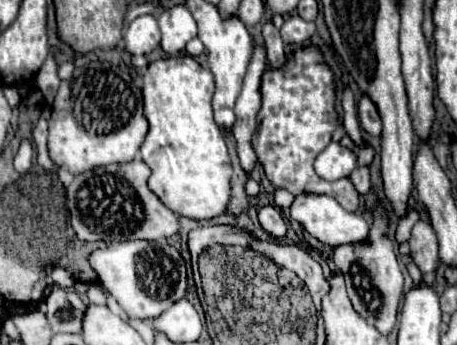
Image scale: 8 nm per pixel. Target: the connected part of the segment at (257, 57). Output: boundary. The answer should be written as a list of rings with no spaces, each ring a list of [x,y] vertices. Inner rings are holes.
[[[254,44],[254,52],[248,64],[248,72],[244,76],[244,86],[242,92],[236,100],[236,124],[234,124],[234,138],[238,144],[238,156],[240,164],[246,172],[254,168],[256,154],[250,146],[250,138],[256,130],[256,116],[262,106],[262,76],[268,70],[268,60],[266,60],[266,50],[260,44]]]

